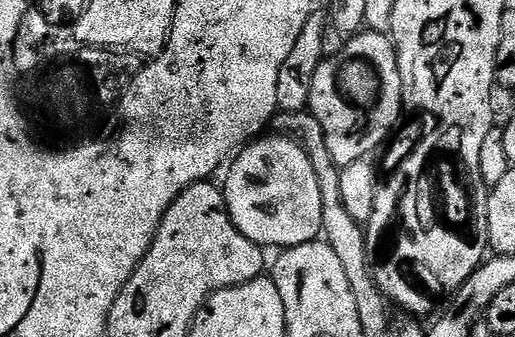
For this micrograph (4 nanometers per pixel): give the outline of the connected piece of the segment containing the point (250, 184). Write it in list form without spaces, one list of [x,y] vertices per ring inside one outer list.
[[[264,135],[244,146],[231,162],[232,170],[222,181],[224,202],[230,219],[246,239],[258,246],[280,245],[281,250],[310,243],[321,236],[323,227],[322,194],[318,178],[304,146],[288,135]]]

